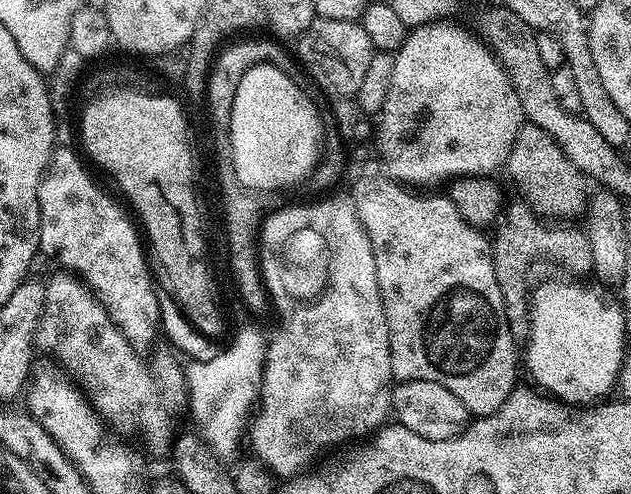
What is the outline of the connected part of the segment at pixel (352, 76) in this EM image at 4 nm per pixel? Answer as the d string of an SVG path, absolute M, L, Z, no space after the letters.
M317 18L299 36L295 44L294 52L299 63L322 91L332 98L355 97L370 66L370 58L374 55L370 34L366 34L363 23L355 20L338 22L335 18Z

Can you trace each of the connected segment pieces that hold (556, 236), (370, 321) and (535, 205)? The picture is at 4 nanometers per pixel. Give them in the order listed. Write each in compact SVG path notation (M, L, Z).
M527 203L512 204L503 209L495 225L496 237L491 237L494 278L498 278L498 290L502 290L502 302L506 310L506 322L512 335L524 338L528 335L530 319L530 283L528 267L535 260L549 256L552 260L561 260L572 272L592 272L592 251L590 238L583 227L572 222L549 222L541 218Z
M328 194L323 198L316 198L313 204L292 204L289 208L283 208L283 206L277 207L275 210L269 211L265 215L261 225L259 233L259 266L260 275L264 277L264 286L268 289L270 297L271 307L276 308L276 316L280 321L276 324L276 333L270 336L270 339L266 344L266 351L264 354L264 377L260 383L260 394L258 397L258 410L260 413L253 415L250 420L250 427L246 432L246 440L252 443L252 452L257 461L262 464L269 472L272 473L273 477L280 478L280 476L294 476L290 478L296 478L301 475L304 471L303 468L311 469L316 459L319 458L320 452L324 452L327 448L336 448L339 444L344 444L347 440L356 440L352 442L360 442L365 438L371 437L373 434L380 431L381 428L385 427L389 423L390 413L392 411L392 389L394 387L394 377L392 374L392 355L390 354L390 330L388 329L388 323L386 322L386 310L384 309L384 303L382 302L382 294L380 293L380 287L378 286L378 270L374 266L374 250L370 246L370 238L366 234L364 224L358 218L356 213L356 205L352 203L351 199L347 195L344 196L332 196L336 194Z
M526 122L518 130L518 138L514 138L514 146L508 155L507 172L517 186L520 187L521 192L525 196L523 196L523 199L537 213L543 214L545 217L576 218L572 216L578 215L577 217L579 217L587 209L590 188L587 188L589 185L586 183L586 178L574 166L574 162L570 162L570 158L566 158L566 154L562 152L558 142L546 130L534 124Z

